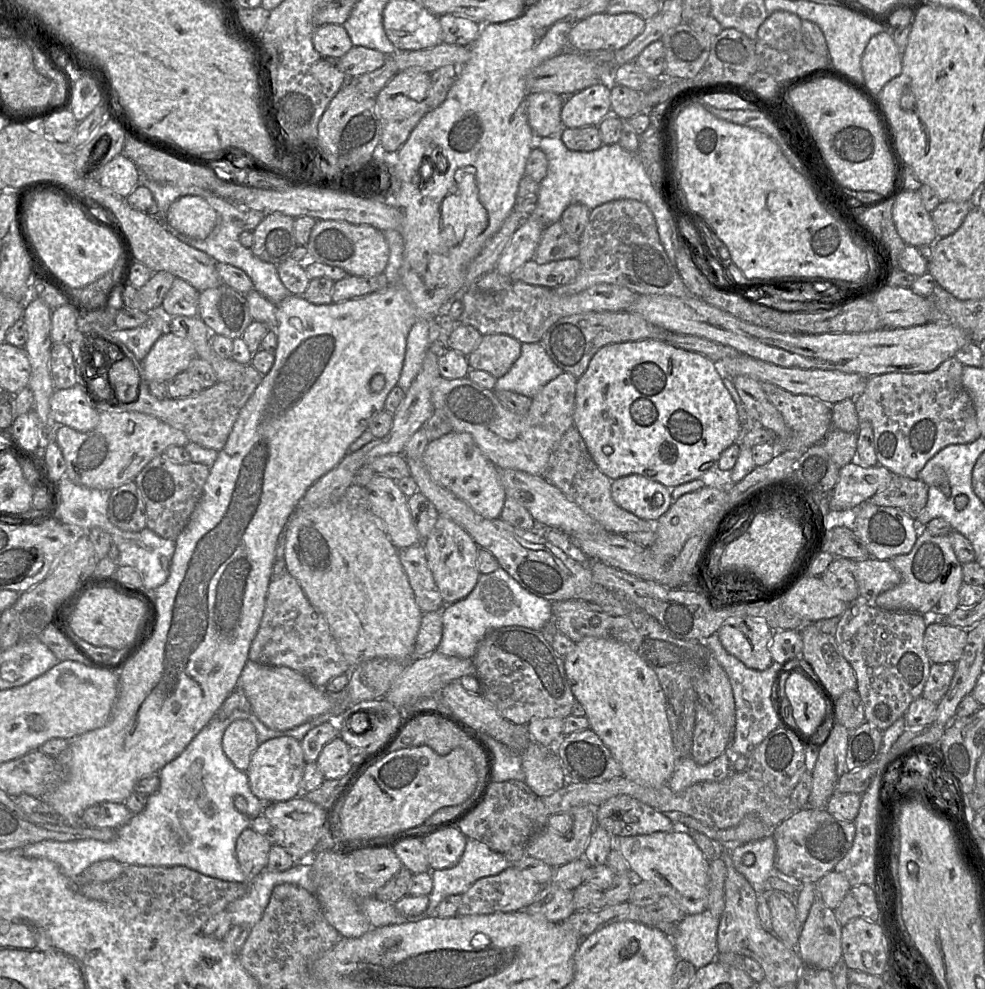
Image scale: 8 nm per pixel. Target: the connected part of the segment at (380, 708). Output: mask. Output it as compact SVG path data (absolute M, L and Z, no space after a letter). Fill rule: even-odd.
M385 698L362 701L346 709L335 720L339 736L350 746L365 750L366 756L380 751L397 729L403 711ZM363 714L368 728L363 734L356 734L350 729L351 717Z

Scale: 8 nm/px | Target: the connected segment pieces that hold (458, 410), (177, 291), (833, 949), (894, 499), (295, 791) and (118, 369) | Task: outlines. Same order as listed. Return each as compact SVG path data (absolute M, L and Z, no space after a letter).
M564 372L547 383L532 398L527 413L516 414L503 407L493 391L469 378L438 381L432 391L435 410L443 411L454 432L467 433L498 469L514 469L544 476L551 454L565 432L573 426L577 378Z
M176 277L166 294L162 310L168 319L176 316L197 317L200 292L182 278Z
M817 896L798 938L797 952L804 964L831 970L842 958L841 928L834 911Z
M895 476L889 485L877 492L868 501L883 507L902 510L916 520L925 508L928 499L928 485L919 479Z
M290 736L267 740L253 753L246 771L251 791L265 804L291 800L302 792L305 765L301 741Z
M126 356L114 363L109 371L109 383L119 403L132 403L138 394L140 376L133 362Z

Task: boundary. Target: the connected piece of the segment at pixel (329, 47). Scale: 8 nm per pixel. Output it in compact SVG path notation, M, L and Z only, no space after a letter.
M326 24L316 28L313 45L321 56L333 59L341 58L353 47L347 31L343 25L338 24Z

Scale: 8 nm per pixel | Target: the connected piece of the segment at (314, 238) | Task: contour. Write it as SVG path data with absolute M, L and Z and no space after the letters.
M318 220L306 247L316 262L339 267L353 276L373 277L382 274L389 259L389 247L382 231L370 225L346 221Z

